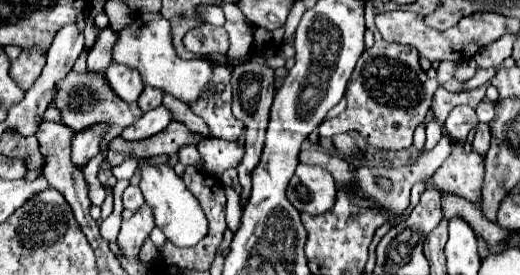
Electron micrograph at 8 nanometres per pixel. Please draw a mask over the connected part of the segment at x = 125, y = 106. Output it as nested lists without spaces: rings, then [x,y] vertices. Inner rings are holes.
[[[69,73],[69,77],[65,81],[61,81],[61,89],[59,89],[55,105],[63,113],[63,123],[69,125],[75,131],[87,129],[89,125],[95,125],[95,123],[109,123],[111,129],[109,129],[105,141],[101,143],[101,147],[105,147],[111,139],[115,139],[117,135],[121,135],[121,131],[125,127],[133,125],[143,115],[143,111],[139,109],[137,103],[125,103],[125,101],[121,101],[109,89],[109,85],[105,85],[103,75],[87,75],[87,73],[83,73],[83,75]]]

